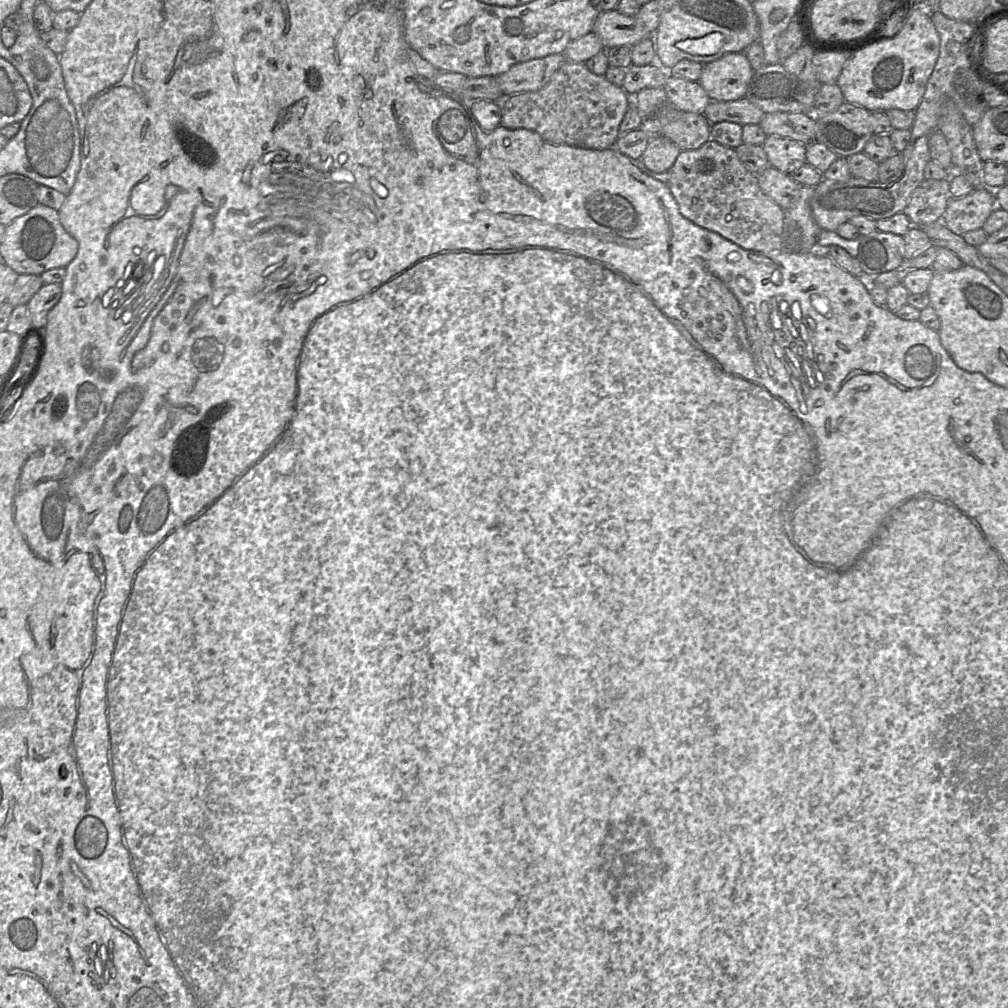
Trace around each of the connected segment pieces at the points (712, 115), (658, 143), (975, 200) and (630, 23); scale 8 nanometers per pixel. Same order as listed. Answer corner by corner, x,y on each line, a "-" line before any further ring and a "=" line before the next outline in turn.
745,97
735,101
710,101
704,115
711,124
721,121
746,124
760,124
764,113
=
658,135
650,137
641,160
648,169
656,173
663,173
671,169
680,152
681,149
675,143
662,135
=
975,189
967,196
951,198
942,222
954,234
963,236
969,231
983,228
987,218
997,207
991,189
=
616,10
600,11
593,31
605,49
627,45
632,47
642,39
653,36
638,24
634,16
627,16

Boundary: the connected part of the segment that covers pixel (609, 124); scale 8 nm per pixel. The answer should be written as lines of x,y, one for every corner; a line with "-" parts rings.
566,60
551,76
549,82
537,91
522,92
504,98
501,125
508,129
527,129
537,132
552,144
604,150
612,148
619,137
619,126
631,105
632,96
622,87
609,82
605,76
592,73
585,63

